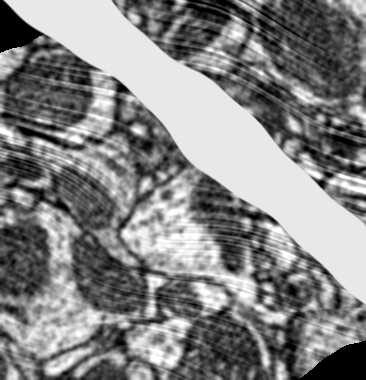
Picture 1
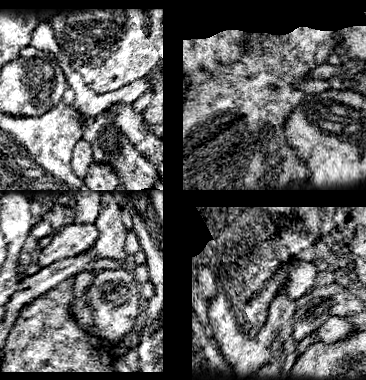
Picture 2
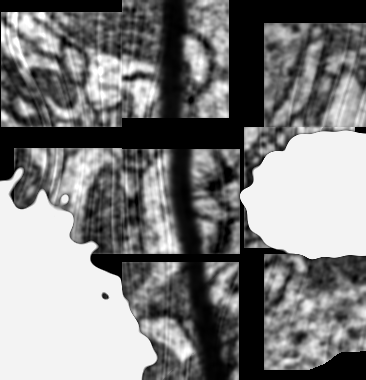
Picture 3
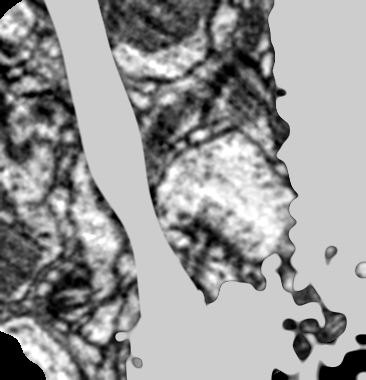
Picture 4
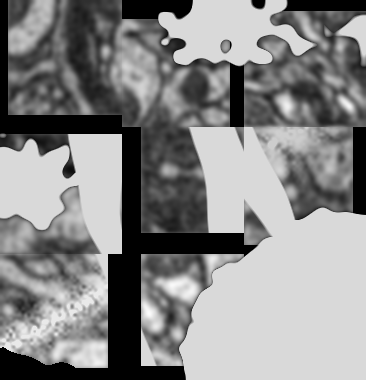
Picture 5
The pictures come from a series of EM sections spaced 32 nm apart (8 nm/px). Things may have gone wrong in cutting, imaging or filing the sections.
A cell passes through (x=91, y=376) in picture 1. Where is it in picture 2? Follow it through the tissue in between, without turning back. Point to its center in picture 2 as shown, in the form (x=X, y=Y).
(x=106, y=143)

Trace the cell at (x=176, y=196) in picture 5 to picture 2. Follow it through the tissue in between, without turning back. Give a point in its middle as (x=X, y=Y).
(x=119, y=31)

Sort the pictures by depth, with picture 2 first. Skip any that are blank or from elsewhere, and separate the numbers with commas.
2, 1, 3, 4, 5

